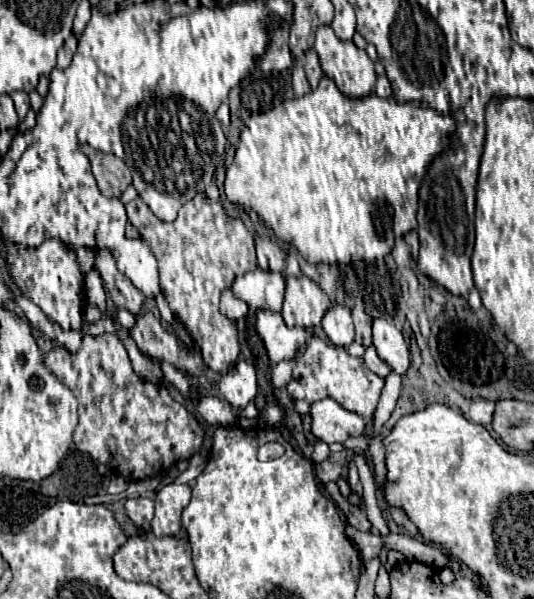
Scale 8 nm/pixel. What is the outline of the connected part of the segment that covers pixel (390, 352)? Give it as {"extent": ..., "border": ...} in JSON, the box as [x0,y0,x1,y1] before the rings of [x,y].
{"extent":[372,318,410,374],"border":[[[376,318],[372,322],[372,340],[378,356],[390,366],[390,370],[404,374],[410,366],[408,344],[404,342],[402,332],[388,320]]]}

